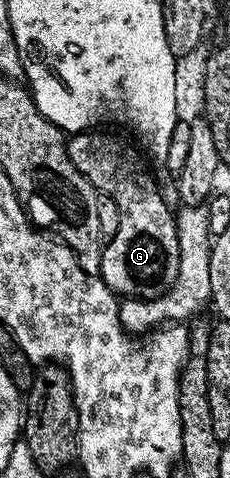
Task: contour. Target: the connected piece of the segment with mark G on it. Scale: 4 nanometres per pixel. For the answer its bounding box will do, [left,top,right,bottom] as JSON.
[67,128,179,300]

